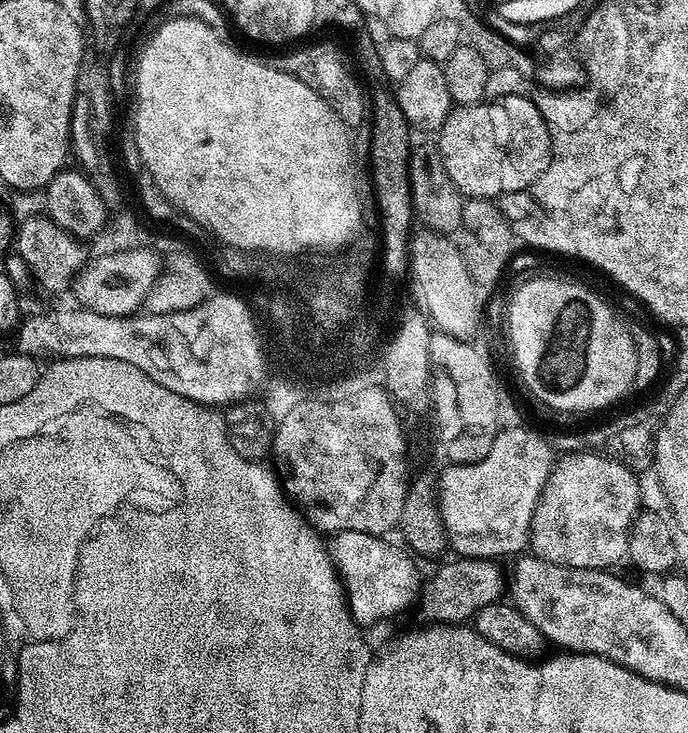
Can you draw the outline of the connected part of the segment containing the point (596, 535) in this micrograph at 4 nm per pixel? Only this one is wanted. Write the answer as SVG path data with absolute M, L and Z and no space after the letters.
M579 450L571 454L559 457L548 473L532 511L527 547L536 558L562 567L608 570L628 551L628 529L641 507L637 477L609 456Z

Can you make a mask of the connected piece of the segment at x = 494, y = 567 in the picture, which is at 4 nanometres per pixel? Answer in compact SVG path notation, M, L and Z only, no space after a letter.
M452 558L449 564L441 563L436 573L423 587L418 601L418 609L425 616L425 621L441 624L460 624L475 617L482 606L490 606L501 599L506 592L506 576L500 573L496 560L469 560Z

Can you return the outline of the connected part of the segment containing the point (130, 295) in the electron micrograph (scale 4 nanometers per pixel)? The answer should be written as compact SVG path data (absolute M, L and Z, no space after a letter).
M128 246L120 253L114 253L108 256L97 255L89 259L87 263L80 268L70 284L70 292L76 295L75 303L82 308L89 308L91 312L106 314L107 316L131 316L141 307L142 301L147 297L148 292L155 283L162 269L153 264L152 256L146 254L139 246Z

